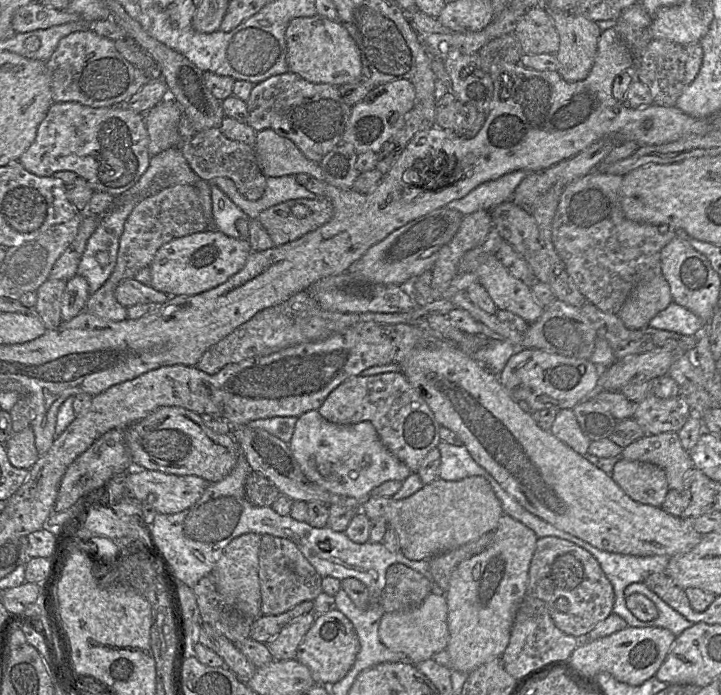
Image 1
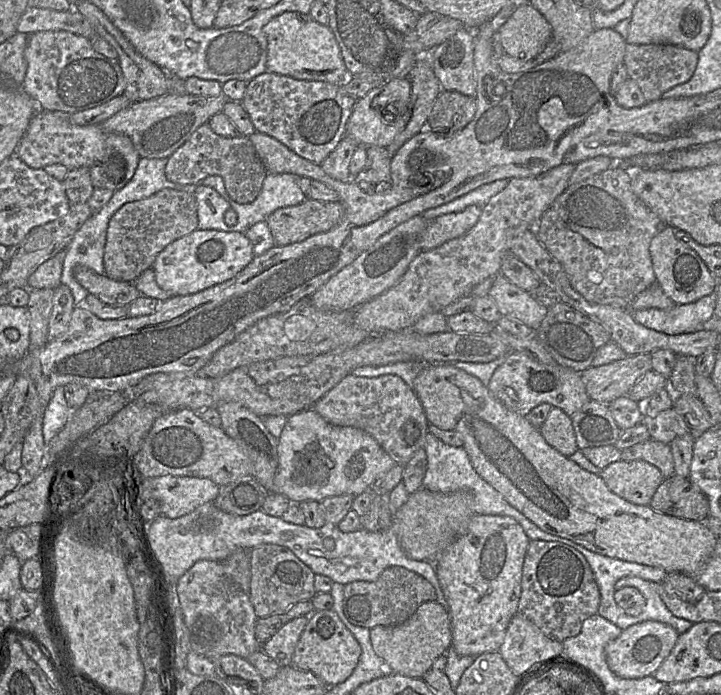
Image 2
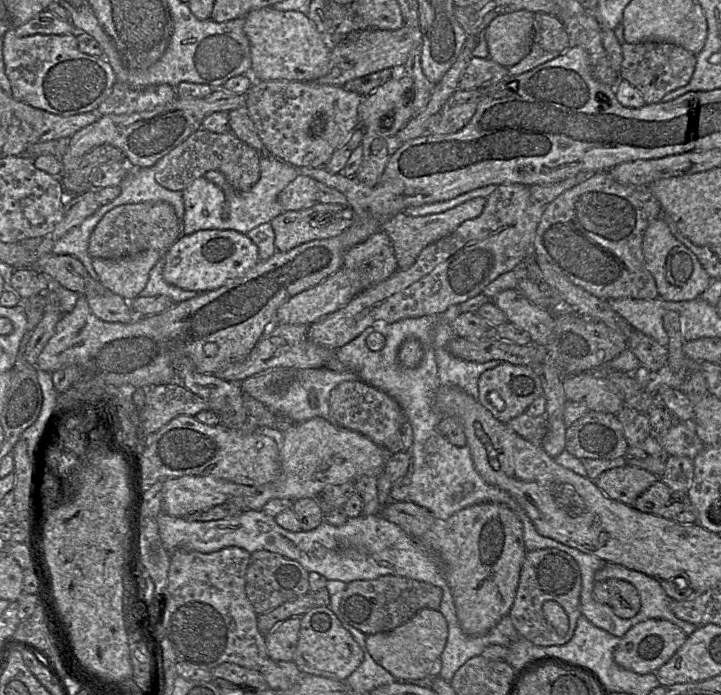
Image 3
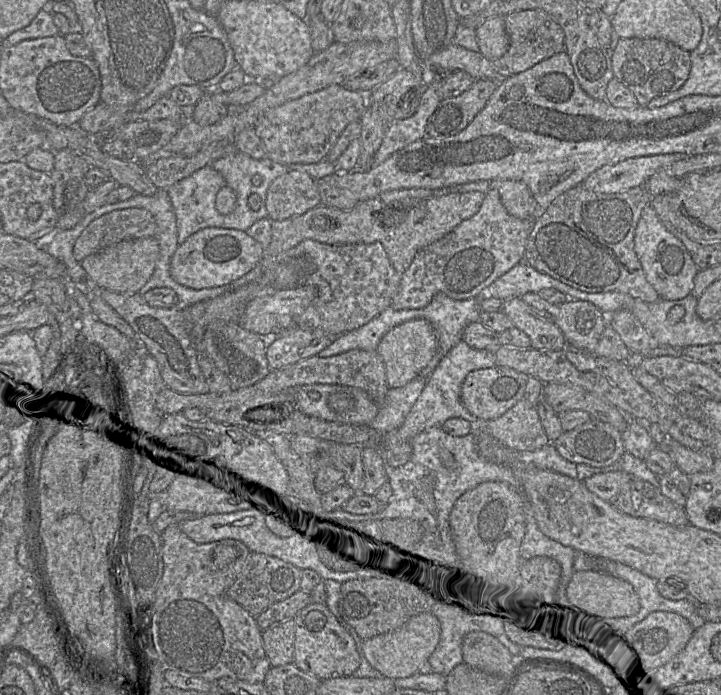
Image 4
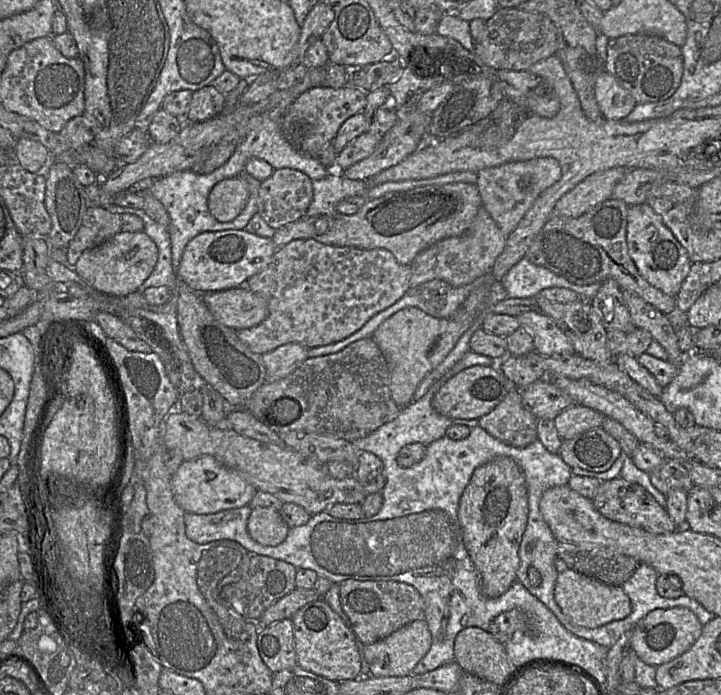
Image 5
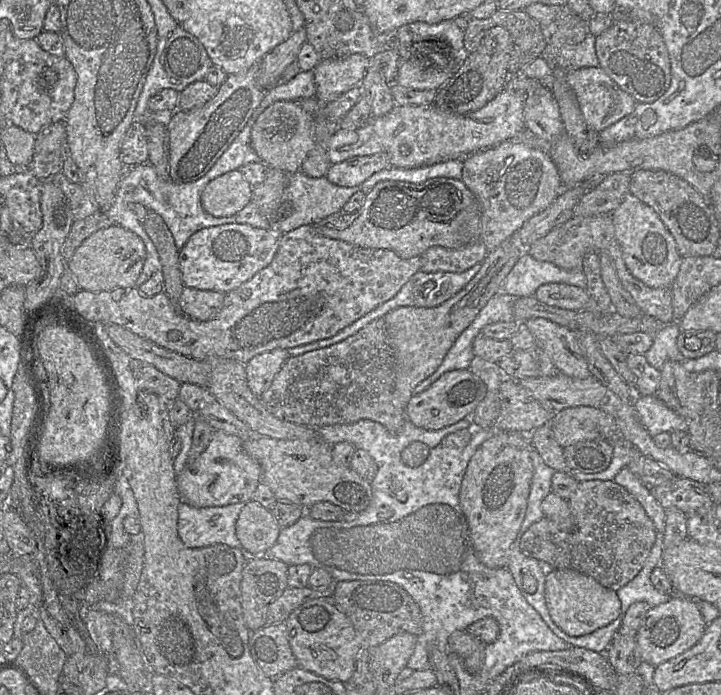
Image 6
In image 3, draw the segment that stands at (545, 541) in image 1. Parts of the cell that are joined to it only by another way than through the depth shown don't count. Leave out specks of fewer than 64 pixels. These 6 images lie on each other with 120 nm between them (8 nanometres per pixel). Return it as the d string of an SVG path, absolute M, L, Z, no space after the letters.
M557 548L527 551L508 617L520 637L534 645L563 645L572 638L577 621L582 616L581 589L581 571L572 556Z

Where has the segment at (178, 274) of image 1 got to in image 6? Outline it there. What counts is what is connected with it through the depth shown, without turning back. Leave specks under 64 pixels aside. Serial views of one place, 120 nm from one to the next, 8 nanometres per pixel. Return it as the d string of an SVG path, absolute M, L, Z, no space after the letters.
M224 224L195 232L180 250L179 263L185 287L228 293L266 268L275 257L283 233L277 228Z

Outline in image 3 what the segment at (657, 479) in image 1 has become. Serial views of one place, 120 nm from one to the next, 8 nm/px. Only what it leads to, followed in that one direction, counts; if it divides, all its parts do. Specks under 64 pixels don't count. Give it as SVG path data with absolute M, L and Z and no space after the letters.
M624 465L602 472L594 481L605 496L633 506L635 500L659 477L645 469Z

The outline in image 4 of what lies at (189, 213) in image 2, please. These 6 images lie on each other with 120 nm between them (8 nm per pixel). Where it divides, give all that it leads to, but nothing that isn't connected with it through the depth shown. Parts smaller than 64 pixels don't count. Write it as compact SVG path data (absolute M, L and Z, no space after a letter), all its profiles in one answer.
M145 209L115 210L93 220L80 234L73 246L73 256L81 262L88 255L123 240L154 237L156 222Z

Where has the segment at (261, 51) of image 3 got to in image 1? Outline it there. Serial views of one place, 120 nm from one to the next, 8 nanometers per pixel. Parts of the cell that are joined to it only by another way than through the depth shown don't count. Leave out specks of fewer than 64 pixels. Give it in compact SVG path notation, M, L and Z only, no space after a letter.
M319 15L295 18L287 26L285 39L288 72L312 83L336 87L362 80L359 50L347 29L339 21L331 21Z

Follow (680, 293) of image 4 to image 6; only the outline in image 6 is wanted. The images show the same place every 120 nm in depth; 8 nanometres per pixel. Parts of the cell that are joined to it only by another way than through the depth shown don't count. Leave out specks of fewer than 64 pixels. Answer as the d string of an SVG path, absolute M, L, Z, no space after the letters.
M629 193L611 215L623 259L631 274L649 287L670 287L679 272L682 256L674 237L658 214L652 207Z

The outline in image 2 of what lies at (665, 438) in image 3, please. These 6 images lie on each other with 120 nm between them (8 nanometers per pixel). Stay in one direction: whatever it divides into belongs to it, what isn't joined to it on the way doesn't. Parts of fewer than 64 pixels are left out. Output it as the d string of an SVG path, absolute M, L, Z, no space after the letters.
M673 408L660 412L655 417L644 415L642 423L651 439L670 444L675 438L692 432L684 418Z

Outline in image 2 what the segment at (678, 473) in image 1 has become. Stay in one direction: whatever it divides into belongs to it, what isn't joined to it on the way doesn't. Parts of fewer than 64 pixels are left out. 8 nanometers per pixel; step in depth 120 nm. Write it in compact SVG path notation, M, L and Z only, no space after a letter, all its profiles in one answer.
M653 439L638 443L621 451L624 461L643 460L657 467L664 478L675 475L670 444Z

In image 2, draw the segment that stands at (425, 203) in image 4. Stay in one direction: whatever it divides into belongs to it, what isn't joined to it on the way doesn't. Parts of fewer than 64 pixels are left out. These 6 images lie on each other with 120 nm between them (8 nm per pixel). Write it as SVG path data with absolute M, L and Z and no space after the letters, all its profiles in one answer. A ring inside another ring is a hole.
M306 199L301 204L279 208L266 222L275 246L301 242L308 237L329 231L342 220L344 206L339 202ZM471 205L461 212L444 214L429 221L421 237L421 250L431 250L467 233L479 220L482 208Z

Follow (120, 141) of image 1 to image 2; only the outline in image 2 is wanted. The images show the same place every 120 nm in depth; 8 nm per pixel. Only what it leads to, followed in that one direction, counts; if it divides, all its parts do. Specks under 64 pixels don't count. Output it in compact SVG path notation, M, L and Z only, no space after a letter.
M38 110L16 149L18 157L33 169L44 169L53 164L63 165L69 171L86 167L96 189L115 192L123 188L133 177L141 159L131 139L124 134L105 132L100 124L73 125L68 115L64 112Z

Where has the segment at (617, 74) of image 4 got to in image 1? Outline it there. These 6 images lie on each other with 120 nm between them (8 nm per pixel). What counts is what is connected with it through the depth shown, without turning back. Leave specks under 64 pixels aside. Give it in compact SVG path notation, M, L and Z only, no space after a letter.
M652 40L643 54L634 59L634 78L644 83L650 90L653 103L660 106L675 106L684 89L699 73L703 61L700 43L679 44L666 40Z

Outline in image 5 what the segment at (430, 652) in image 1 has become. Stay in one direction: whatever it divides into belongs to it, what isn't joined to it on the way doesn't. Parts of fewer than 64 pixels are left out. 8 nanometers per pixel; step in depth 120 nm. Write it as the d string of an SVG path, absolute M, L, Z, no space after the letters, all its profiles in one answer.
M416 620L400 628L388 637L375 643L365 645L363 657L367 662L370 676L374 677L398 677L411 675L414 667L427 654L432 644L432 635L427 622Z

